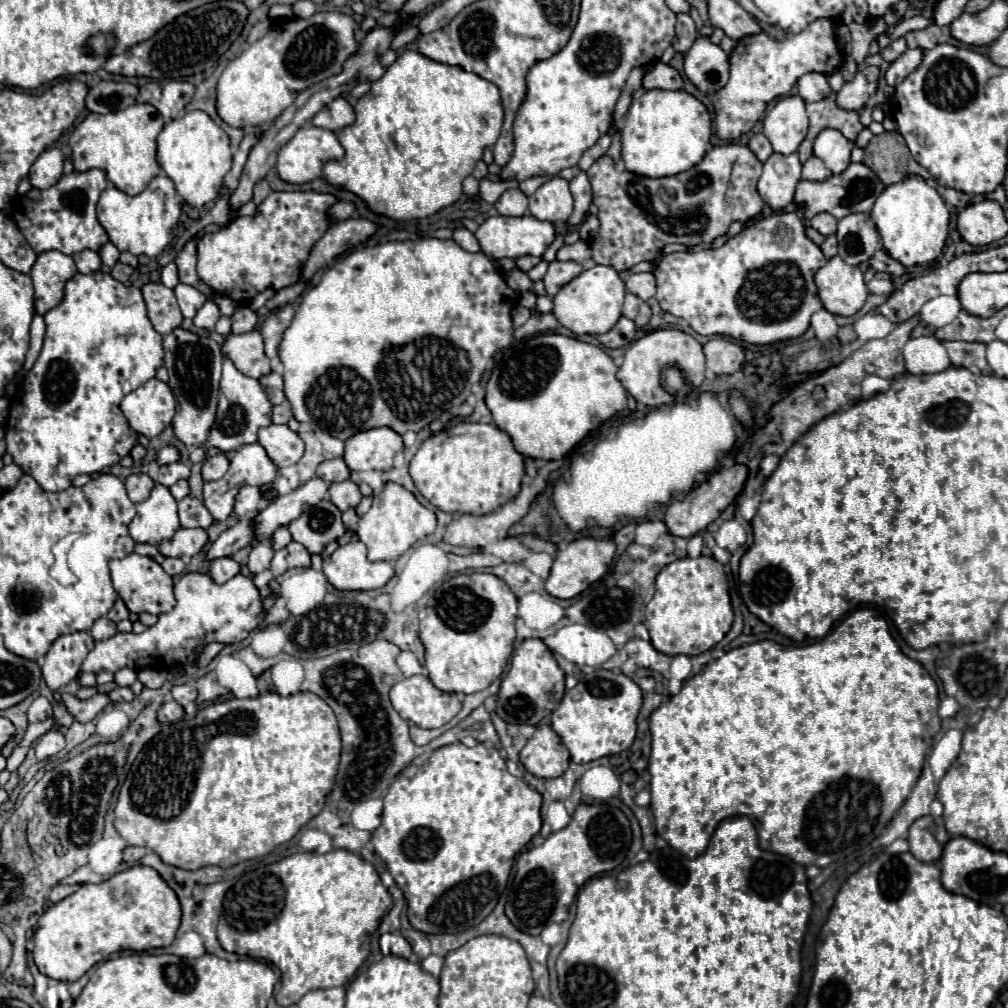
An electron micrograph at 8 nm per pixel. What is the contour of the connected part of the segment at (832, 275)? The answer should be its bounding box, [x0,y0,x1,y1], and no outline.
[814,256,869,314]

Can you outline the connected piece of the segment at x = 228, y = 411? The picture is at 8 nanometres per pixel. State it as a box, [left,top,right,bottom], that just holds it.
[208,358,272,452]

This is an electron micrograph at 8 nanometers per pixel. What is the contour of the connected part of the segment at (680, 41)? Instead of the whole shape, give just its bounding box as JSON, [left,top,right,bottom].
[672,14,698,54]

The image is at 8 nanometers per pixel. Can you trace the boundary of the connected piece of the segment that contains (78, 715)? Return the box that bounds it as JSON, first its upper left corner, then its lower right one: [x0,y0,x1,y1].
[61,693,110,722]

